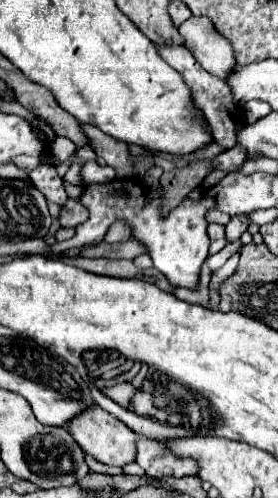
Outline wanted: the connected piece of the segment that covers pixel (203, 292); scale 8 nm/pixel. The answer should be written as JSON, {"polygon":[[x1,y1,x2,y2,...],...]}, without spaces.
{"polygon":[[206,262,202,265,200,273,200,283,197,289,184,289,184,288,175,288,173,294,177,298,184,300,192,304,200,304,204,307,209,307,209,282,211,279,212,273,209,269]]}

